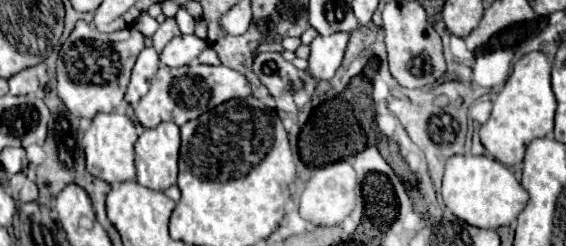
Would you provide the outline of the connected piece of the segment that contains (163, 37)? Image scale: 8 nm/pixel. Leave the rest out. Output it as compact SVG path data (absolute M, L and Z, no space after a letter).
M166 18L166 22L162 22L160 28L156 30L156 34L152 36L152 40L154 40L154 48L156 48L158 52L162 52L162 48L164 48L174 36L180 36L178 24L176 24L174 18Z

